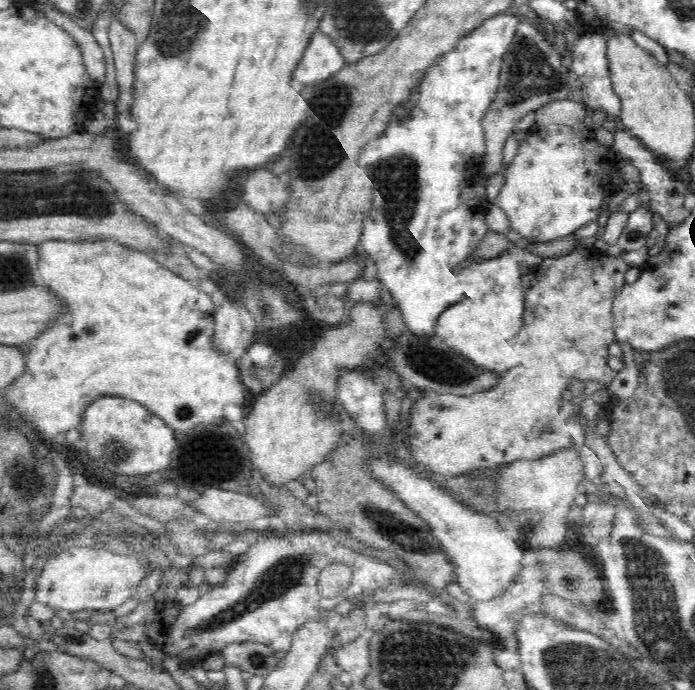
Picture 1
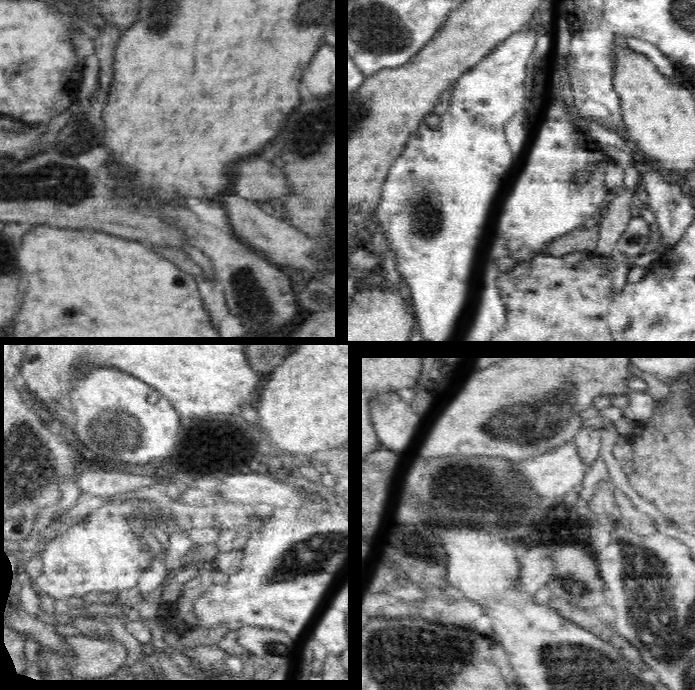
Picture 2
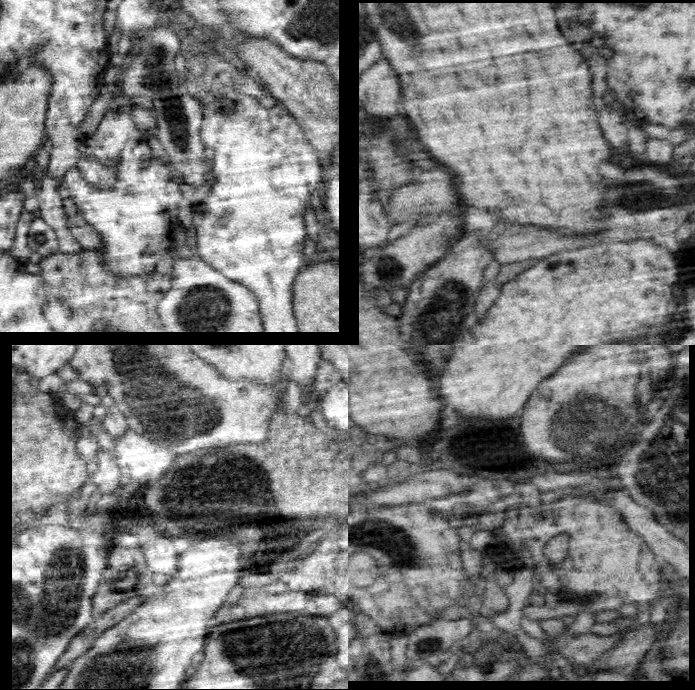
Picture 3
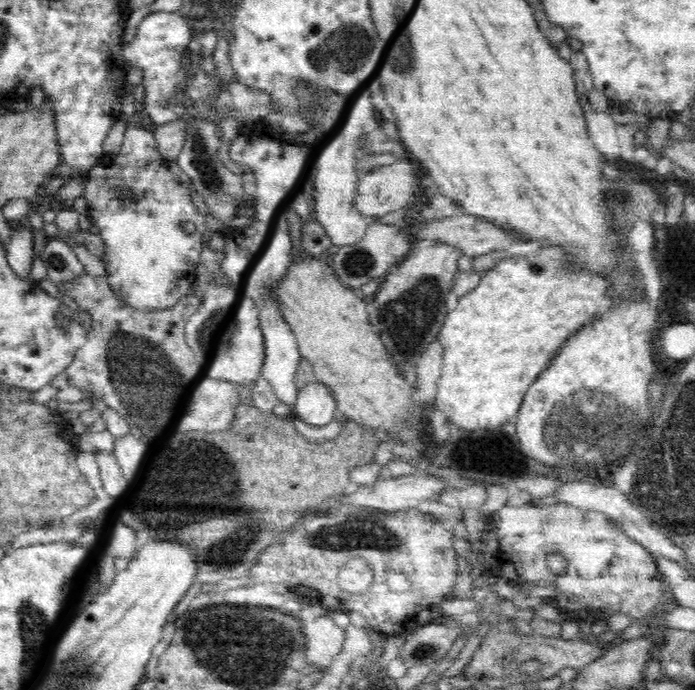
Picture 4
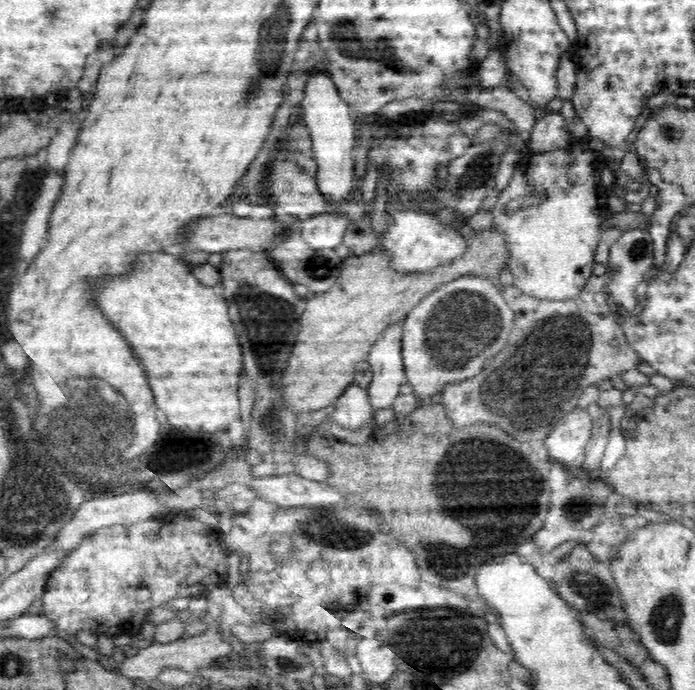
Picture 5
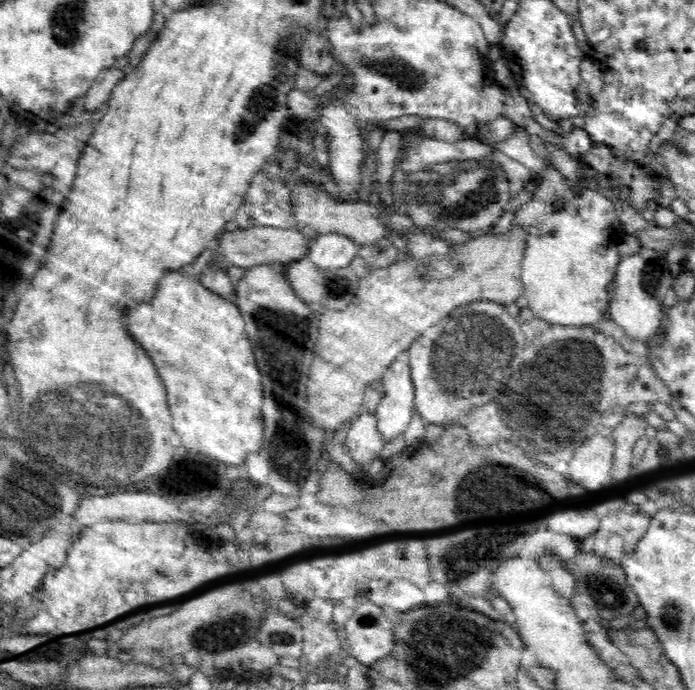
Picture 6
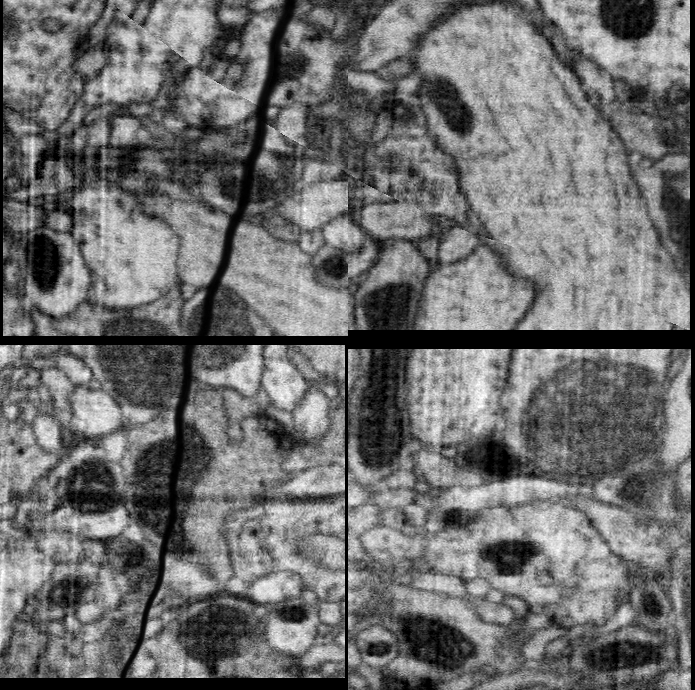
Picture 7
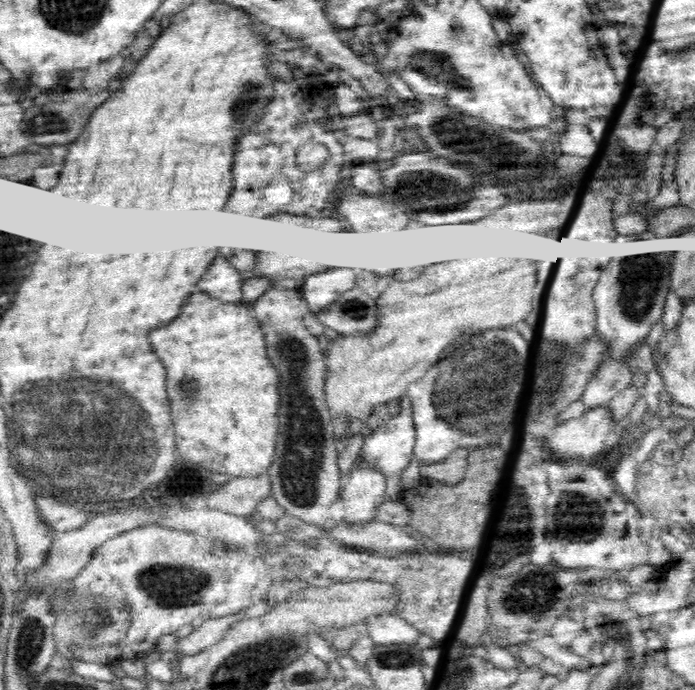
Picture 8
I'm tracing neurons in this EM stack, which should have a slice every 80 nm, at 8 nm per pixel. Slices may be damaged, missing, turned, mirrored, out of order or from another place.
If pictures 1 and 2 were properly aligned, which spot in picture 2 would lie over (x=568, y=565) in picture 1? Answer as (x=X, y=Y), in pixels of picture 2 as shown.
(x=561, y=563)

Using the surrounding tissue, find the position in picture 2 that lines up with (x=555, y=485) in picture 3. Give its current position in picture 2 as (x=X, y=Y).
(x=145, y=487)

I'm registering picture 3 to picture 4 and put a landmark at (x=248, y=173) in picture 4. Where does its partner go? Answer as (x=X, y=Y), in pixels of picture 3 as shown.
(x=224, y=151)

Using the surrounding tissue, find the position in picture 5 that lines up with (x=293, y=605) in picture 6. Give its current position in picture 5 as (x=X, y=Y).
(x=309, y=633)

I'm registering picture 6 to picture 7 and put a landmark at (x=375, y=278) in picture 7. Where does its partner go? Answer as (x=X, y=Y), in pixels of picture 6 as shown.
(x=296, y=307)

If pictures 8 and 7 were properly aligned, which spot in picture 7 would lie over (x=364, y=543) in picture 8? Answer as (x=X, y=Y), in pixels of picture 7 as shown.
(x=316, y=493)

